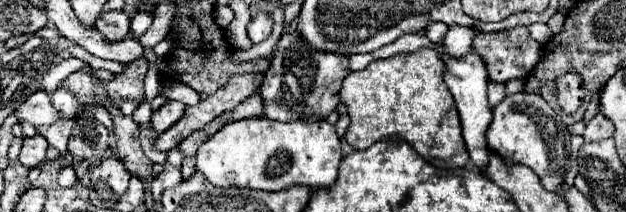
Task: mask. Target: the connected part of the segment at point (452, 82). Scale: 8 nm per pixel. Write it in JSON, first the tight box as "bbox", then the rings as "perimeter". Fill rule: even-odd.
{"bbox":[440,52,492,171],"perimeter":[[[476,52],[468,53],[466,57],[460,57],[458,61],[450,61],[450,57],[444,57],[444,55],[440,55],[440,57],[446,63],[444,81],[446,81],[452,97],[456,99],[456,107],[458,107],[460,121],[462,121],[462,135],[466,141],[466,149],[470,153],[470,161],[474,167],[484,171],[486,163],[488,163],[488,155],[490,155],[488,145],[486,145],[486,131],[492,123],[492,107],[488,105],[488,97],[486,97],[486,85],[488,85],[486,63]]]}

